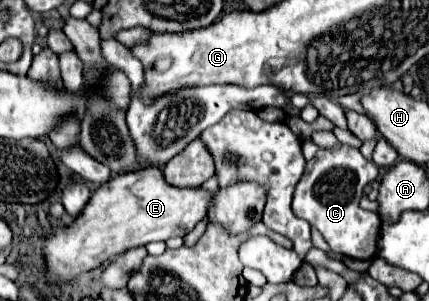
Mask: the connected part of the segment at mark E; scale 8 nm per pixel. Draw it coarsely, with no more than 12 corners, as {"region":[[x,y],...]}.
{"region":[[160,168],[102,184],[52,232],[48,272],[66,282],[126,248],[186,236],[214,192]]}

